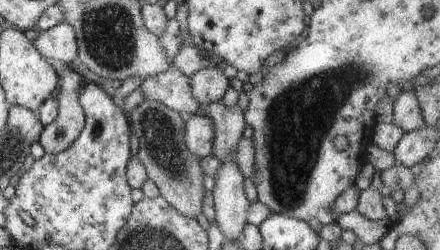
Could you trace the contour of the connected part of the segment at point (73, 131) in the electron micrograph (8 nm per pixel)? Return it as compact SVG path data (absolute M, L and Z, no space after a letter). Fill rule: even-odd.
M50 62L60 79L60 92L56 100L59 107L54 122L44 127L38 142L51 155L65 151L80 136L86 117L79 96L83 85L82 76L64 62Z

